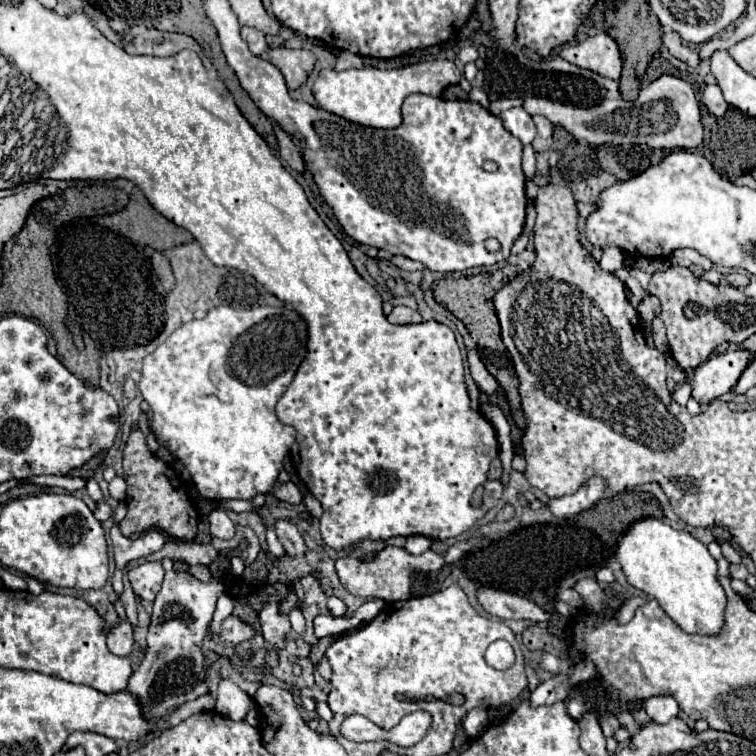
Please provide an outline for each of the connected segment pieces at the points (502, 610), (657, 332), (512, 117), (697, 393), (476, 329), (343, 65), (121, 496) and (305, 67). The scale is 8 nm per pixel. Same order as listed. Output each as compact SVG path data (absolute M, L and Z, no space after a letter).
M478 588L476 590L478 604L496 618L502 620L528 620L528 622L538 622L546 624L548 614L532 600L506 592L506 590L496 590L496 588Z
M654 318L652 322L652 334L654 334L654 346L664 352L664 354L670 354L670 348L668 348L668 340L666 340L666 328L664 328L664 322L660 318Z
M510 108L498 116L504 128L514 134L522 144L532 144L536 136L536 126L532 124L532 116L526 114L522 108Z
M728 350L708 358L690 378L692 398L698 404L710 404L718 396L730 392L736 386L740 372L744 372L744 368L752 362L752 356L754 352L748 350Z
M506 264L502 270L496 270L494 274L478 274L478 276L462 276L462 278L442 278L442 280L436 280L434 286L432 286L432 292L434 292L434 298L436 298L438 304L442 304L458 320L464 322L464 326L468 328L470 336L476 342L478 354L480 354L486 370L498 380L498 384L504 388L504 392L508 396L508 404L510 404L510 410L512 410L512 420L516 422L518 428L524 428L526 420L524 420L524 414L520 412L520 394L516 392L516 378L514 378L512 358L508 356L508 350L504 348L504 344L500 340L500 324L498 324L496 312L492 308L492 296L496 294L496 290L502 288L504 282L508 282L516 274L518 274L516 266Z
M344 50L341 51L340 56L337 58L335 69L342 71L347 68L362 68L363 66L363 58L361 56Z
M116 476L112 482L108 484L108 490L111 497L120 501L126 499L127 484L122 476Z
M270 48L266 52L266 58L284 74L286 86L290 90L296 90L306 82L306 76L310 74L314 66L314 56L308 50L288 50L288 48Z

